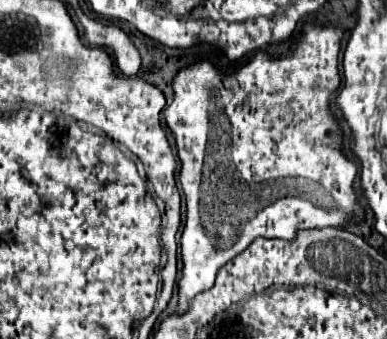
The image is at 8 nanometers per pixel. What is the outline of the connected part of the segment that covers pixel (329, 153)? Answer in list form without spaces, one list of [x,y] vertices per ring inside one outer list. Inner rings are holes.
[[[305,27],[305,33],[301,37],[301,41],[297,43],[297,49],[293,53],[287,53],[281,59],[271,59],[265,53],[257,53],[245,67],[241,67],[237,73],[227,75],[221,79],[221,73],[211,67],[209,61],[201,61],[195,63],[191,67],[185,67],[177,73],[177,77],[173,79],[173,89],[175,89],[175,99],[173,103],[165,109],[165,119],[167,125],[171,129],[171,133],[175,135],[175,143],[177,143],[177,155],[181,159],[181,171],[179,171],[179,181],[187,199],[187,223],[181,235],[181,247],[183,247],[183,277],[179,281],[179,313],[187,311],[187,303],[193,295],[213,287],[215,283],[215,273],[219,267],[223,267],[223,263],[227,263],[229,259],[233,259],[233,255],[241,253],[243,249],[249,247],[249,243],[257,237],[265,237],[265,239],[293,239],[297,229],[321,229],[321,227],[341,227],[345,219],[353,217],[353,219],[363,219],[363,209],[357,205],[355,201],[355,193],[353,193],[353,179],[357,175],[357,165],[345,157],[339,149],[341,143],[341,135],[337,131],[337,125],[329,113],[329,97],[337,92],[341,85],[341,77],[338,71],[338,55],[339,41],[341,41],[341,31],[331,29],[331,27]]]

